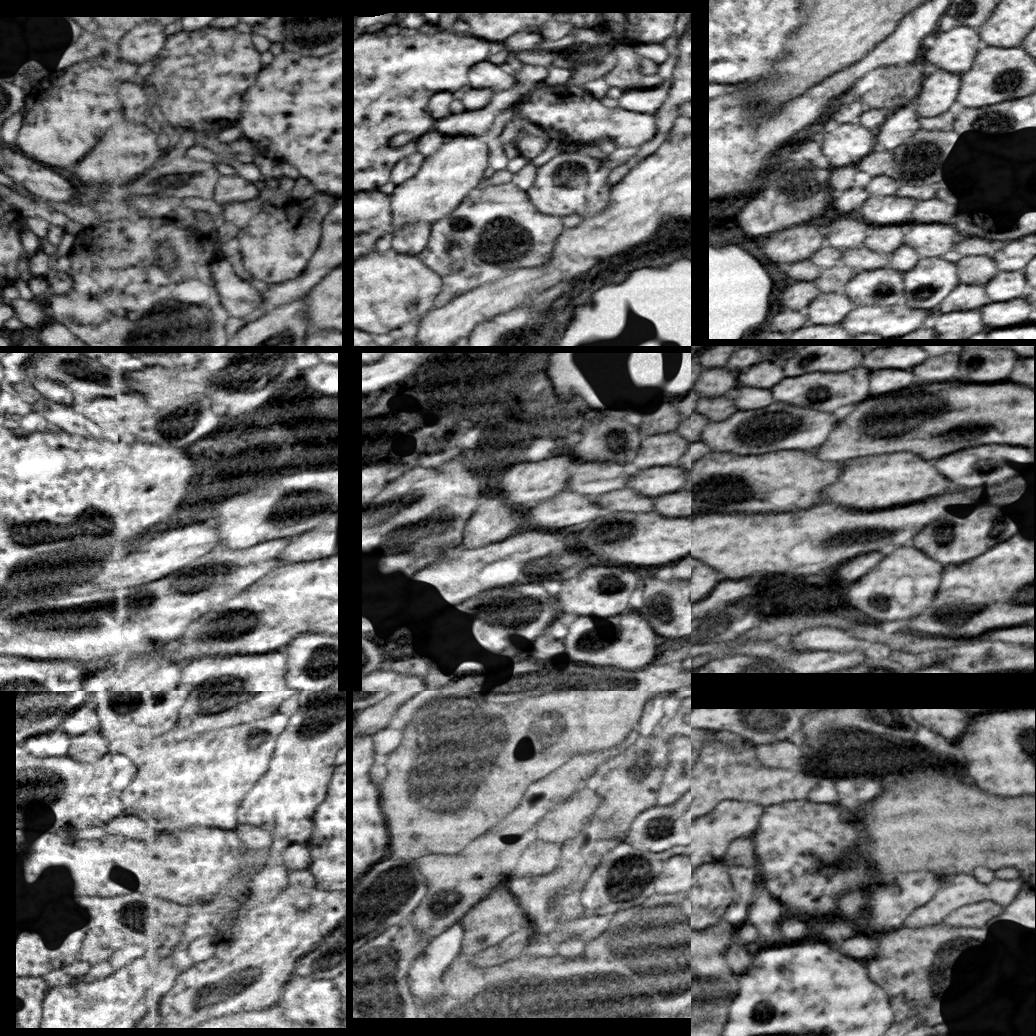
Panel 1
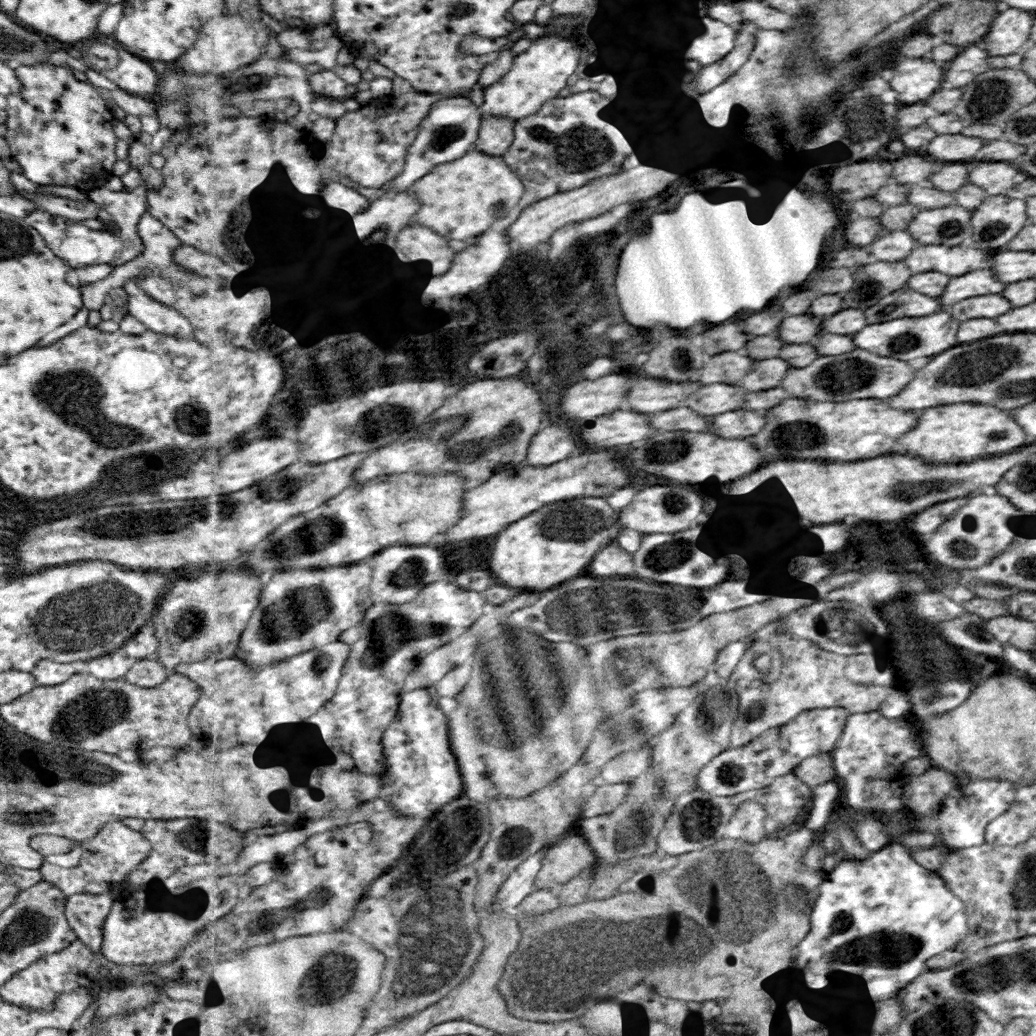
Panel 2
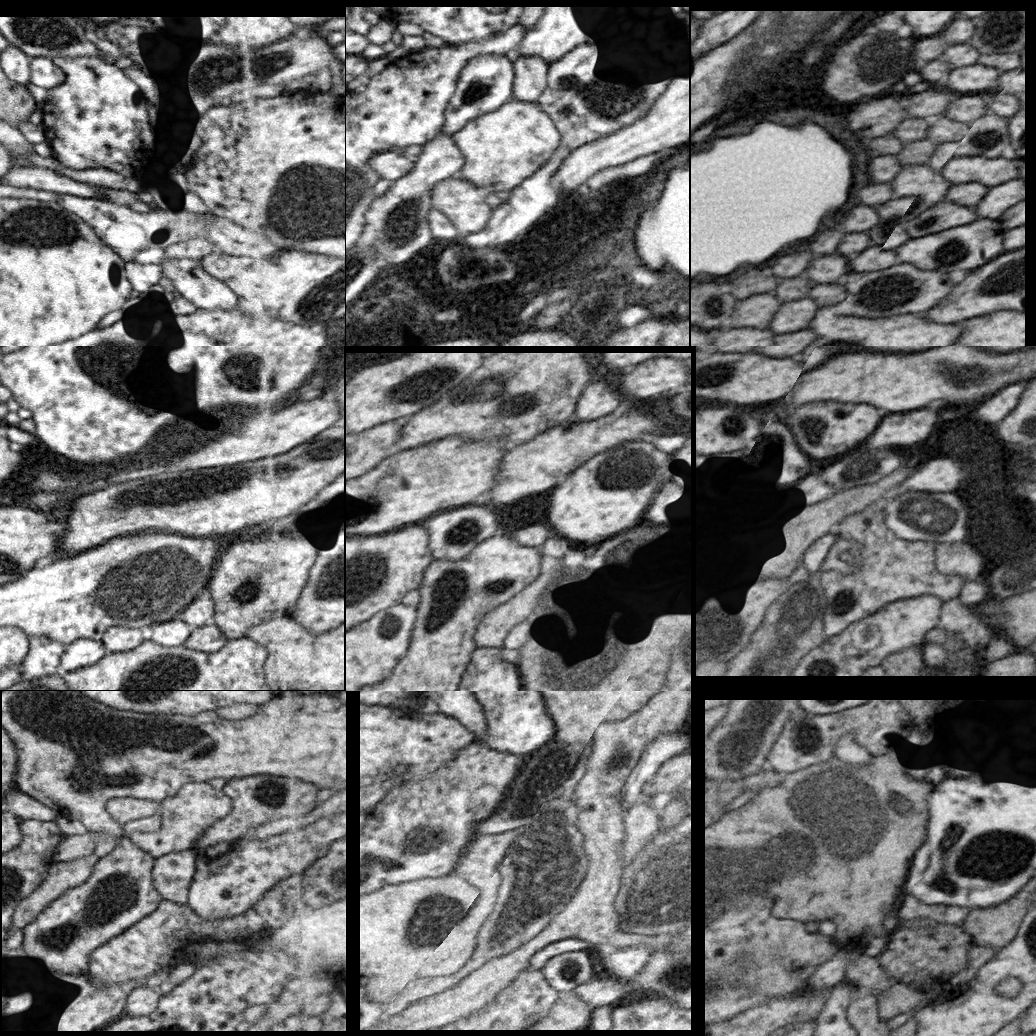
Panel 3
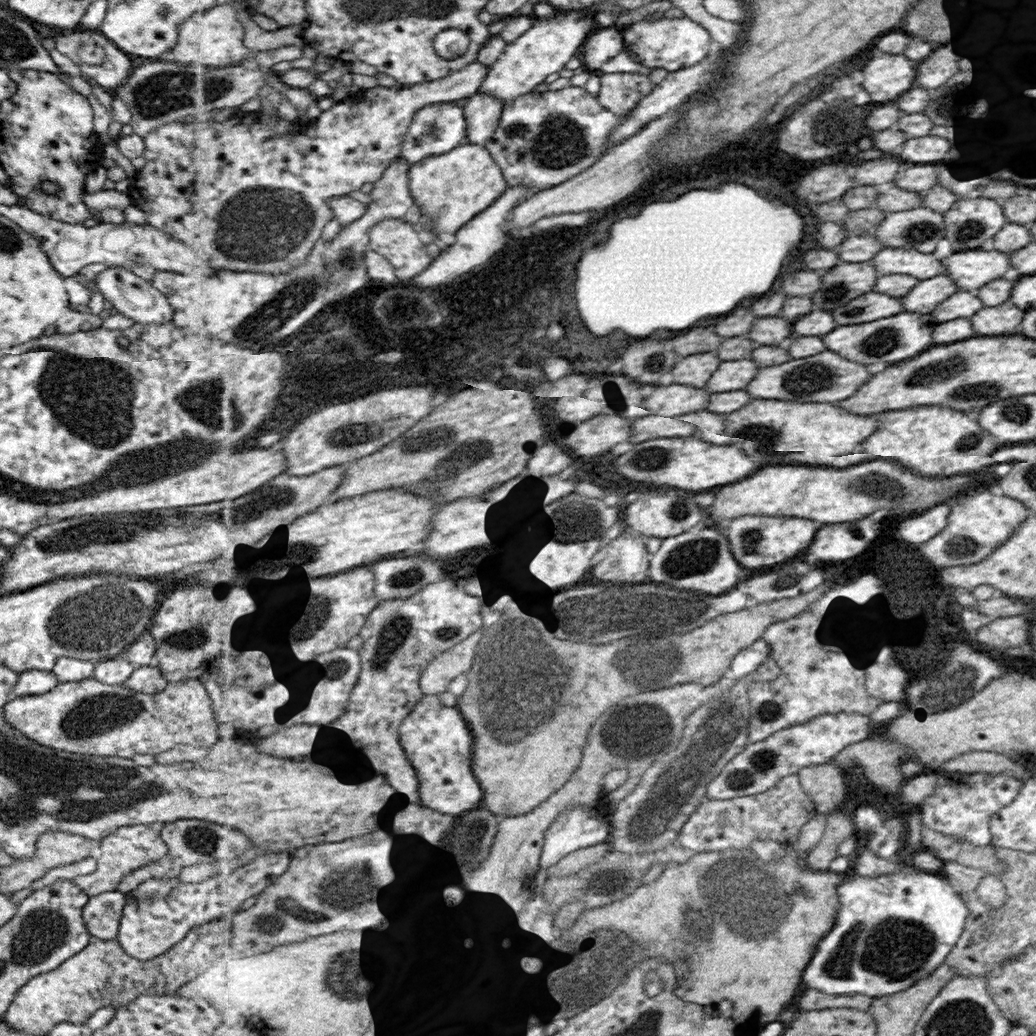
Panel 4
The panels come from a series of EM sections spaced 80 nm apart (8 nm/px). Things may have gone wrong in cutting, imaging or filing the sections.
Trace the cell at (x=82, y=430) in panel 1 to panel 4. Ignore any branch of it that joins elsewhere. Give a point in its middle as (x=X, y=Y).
(x=136, y=298)

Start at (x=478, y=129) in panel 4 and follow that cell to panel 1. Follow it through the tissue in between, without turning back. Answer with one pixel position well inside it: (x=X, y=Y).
(x=412, y=239)

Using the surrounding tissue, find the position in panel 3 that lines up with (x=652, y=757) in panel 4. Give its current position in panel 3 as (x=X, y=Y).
(x=730, y=655)

